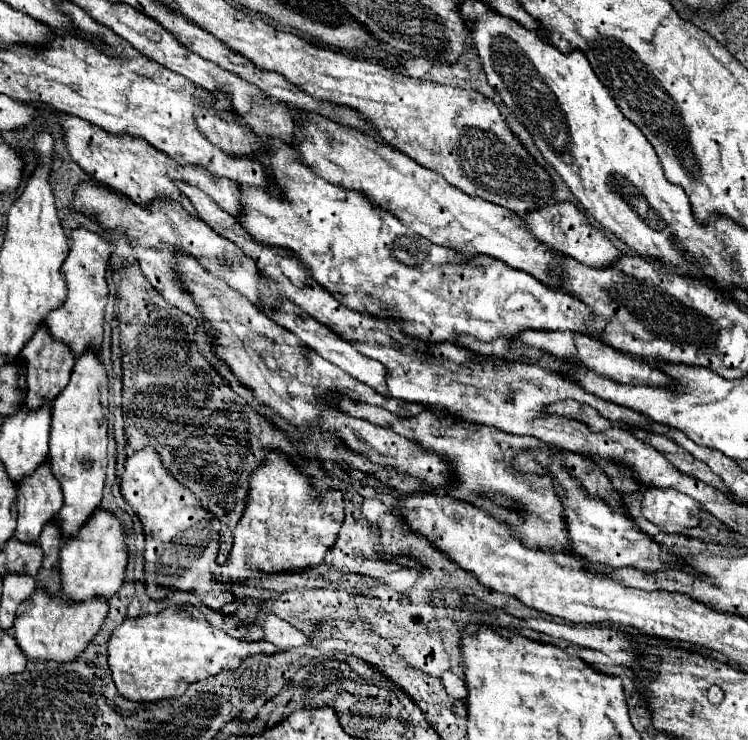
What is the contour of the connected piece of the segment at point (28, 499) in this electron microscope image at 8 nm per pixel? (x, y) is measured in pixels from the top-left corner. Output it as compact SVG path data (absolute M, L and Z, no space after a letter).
M42 462L32 474L18 484L18 526L16 538L22 542L38 542L42 526L60 512L60 482L52 474L50 462Z

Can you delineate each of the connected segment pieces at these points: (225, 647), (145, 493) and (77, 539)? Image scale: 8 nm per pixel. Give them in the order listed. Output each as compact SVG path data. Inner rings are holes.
M194 604L176 608L170 614L144 614L138 618L124 618L124 622L108 638L108 666L112 670L114 684L118 692L128 700L156 702L158 698L176 698L184 694L190 682L204 680L208 674L220 672L220 668L236 668L244 656L254 652L278 652L270 642L242 642L228 636L224 630L214 628L202 610Z
M152 446L134 452L126 460L126 470L122 474L120 486L124 498L140 516L144 526L146 574L170 590L180 588L196 592L200 600L214 610L220 610L224 604L234 602L232 592L222 592L214 586L210 572L210 564L218 554L218 518L202 508L192 490L172 476Z
M96 508L96 512L80 526L76 536L66 538L60 552L62 596L66 600L88 600L92 596L112 598L124 584L128 564L128 532L124 522L110 510Z

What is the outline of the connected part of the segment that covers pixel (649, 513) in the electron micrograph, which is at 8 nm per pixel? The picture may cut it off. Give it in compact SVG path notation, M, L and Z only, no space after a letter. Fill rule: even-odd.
M650 486L642 496L642 514L664 532L684 532L700 522L700 504L678 490Z

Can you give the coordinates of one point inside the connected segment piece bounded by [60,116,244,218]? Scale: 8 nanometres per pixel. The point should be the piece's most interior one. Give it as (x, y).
(131, 165)

